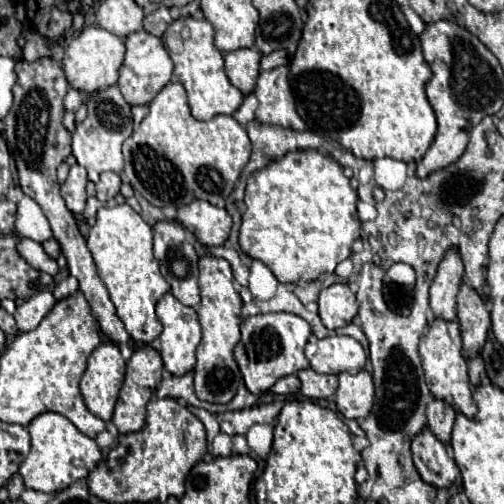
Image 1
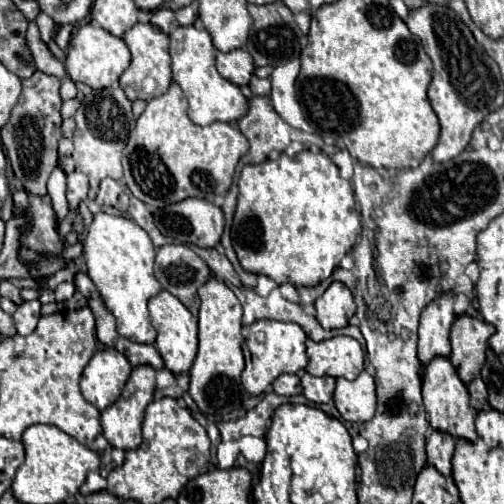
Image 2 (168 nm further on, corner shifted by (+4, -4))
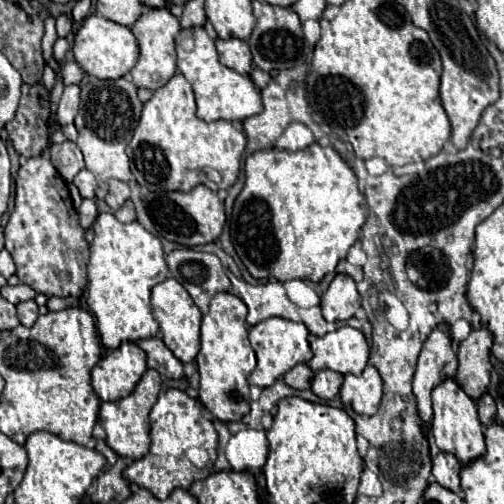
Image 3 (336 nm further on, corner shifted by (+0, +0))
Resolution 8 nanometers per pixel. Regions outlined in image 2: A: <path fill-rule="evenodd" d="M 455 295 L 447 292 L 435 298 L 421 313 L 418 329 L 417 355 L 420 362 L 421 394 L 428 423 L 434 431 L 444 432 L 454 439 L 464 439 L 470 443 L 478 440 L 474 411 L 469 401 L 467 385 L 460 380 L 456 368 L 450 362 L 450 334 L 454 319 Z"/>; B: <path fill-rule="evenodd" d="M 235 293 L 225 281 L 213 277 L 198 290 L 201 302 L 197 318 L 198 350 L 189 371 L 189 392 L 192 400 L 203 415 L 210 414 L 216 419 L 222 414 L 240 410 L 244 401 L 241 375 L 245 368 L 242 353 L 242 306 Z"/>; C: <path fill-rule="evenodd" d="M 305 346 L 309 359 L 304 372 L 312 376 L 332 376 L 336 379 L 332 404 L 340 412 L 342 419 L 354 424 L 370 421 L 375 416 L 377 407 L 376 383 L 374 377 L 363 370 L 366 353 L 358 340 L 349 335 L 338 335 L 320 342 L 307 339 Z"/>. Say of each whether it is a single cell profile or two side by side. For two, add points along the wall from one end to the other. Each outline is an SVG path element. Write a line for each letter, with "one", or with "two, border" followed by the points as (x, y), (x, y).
A: two, border (448, 358), (445, 356), (435, 356), (422, 370), (422, 375)
B: one
C: two, border (362, 368), (353, 379), (343, 376), (339, 376), (336, 379)

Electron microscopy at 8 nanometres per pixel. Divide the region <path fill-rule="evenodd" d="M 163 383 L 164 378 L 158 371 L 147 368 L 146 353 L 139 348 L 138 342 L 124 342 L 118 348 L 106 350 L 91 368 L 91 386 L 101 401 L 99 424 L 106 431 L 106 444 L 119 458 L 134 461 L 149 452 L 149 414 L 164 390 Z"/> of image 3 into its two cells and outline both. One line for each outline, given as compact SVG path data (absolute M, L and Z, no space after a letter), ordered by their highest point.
M124 342L118 348L106 350L101 360L91 368L92 389L100 401L121 400L131 394L146 369L146 353L139 348L138 342Z
M147 368L131 394L115 402L101 401L99 424L106 431L106 444L118 454L119 458L126 457L134 461L149 452L151 443L149 414L164 390L163 383L164 378L158 371Z

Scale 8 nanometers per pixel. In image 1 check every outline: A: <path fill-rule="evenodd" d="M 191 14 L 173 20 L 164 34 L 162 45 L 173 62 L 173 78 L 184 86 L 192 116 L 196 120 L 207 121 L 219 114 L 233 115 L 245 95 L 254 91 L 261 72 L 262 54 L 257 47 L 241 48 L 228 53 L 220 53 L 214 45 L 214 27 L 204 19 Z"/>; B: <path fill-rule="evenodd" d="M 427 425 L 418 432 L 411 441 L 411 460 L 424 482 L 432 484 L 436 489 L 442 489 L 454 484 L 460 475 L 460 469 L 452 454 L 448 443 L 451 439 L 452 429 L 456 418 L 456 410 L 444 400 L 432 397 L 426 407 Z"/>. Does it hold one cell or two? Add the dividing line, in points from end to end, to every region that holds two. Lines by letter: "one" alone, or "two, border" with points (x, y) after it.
A: two, border (223, 53), (225, 75), (244, 95)
B: two, border (427, 424), (429, 429), (441, 441), (447, 444)

